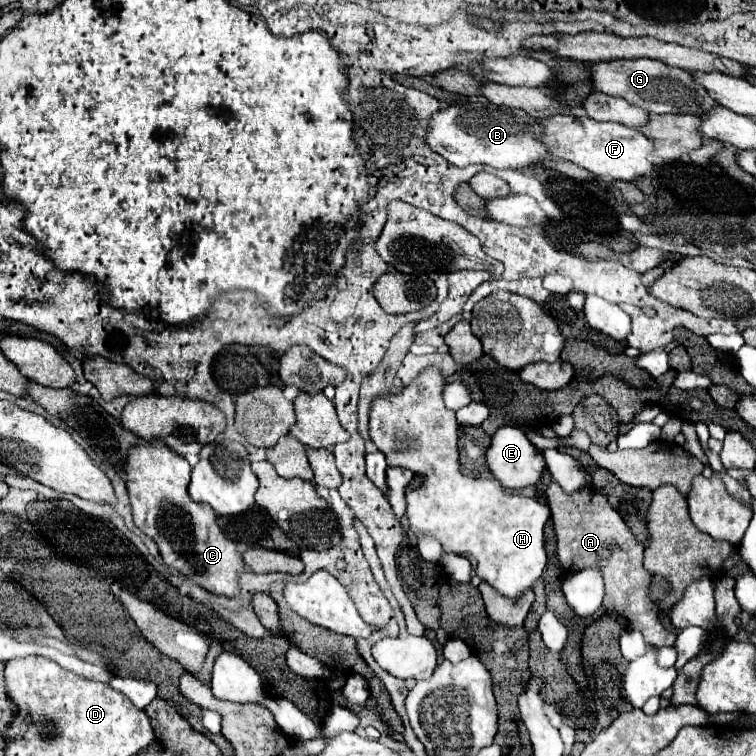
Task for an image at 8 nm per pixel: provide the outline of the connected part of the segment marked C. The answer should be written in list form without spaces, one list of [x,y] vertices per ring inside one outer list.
[[[140,439],[130,451],[124,465],[126,489],[130,495],[134,523],[146,535],[150,535],[166,561],[166,565],[192,577],[200,587],[226,597],[238,597],[238,577],[242,555],[218,527],[216,515],[210,505],[198,505],[188,495],[190,465],[178,453],[172,453],[164,441]]]

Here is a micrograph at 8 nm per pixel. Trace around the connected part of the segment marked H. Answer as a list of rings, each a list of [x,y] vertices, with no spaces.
[[[438,367],[424,369],[410,385],[398,393],[384,393],[372,401],[370,407],[370,439],[386,455],[388,465],[406,467],[416,475],[422,475],[422,485],[406,493],[408,501],[408,523],[414,535],[430,533],[434,535],[444,551],[454,551],[470,559],[476,567],[476,575],[498,589],[502,595],[518,599],[526,589],[530,589],[542,575],[546,567],[544,551],[544,525],[550,517],[550,509],[536,498],[502,491],[504,487],[496,479],[472,479],[464,477],[458,469],[458,423],[454,411],[444,407],[442,393],[446,387],[446,377]]]

